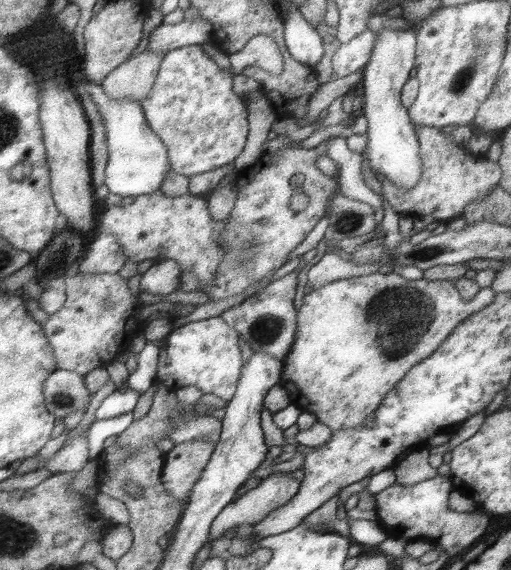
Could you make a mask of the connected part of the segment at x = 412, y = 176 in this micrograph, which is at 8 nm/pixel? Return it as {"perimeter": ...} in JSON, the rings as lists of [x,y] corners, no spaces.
{"perimeter":[[[407,24],[407,28],[381,28],[377,32],[377,44],[371,56],[371,62],[367,64],[365,78],[365,118],[369,120],[367,134],[355,134],[349,138],[349,146],[355,154],[367,152],[371,158],[373,172],[381,172],[389,180],[393,180],[397,186],[413,188],[423,172],[423,160],[421,160],[421,146],[415,132],[415,124],[409,122],[407,108],[401,104],[401,90],[409,80],[409,72],[413,66],[417,66],[417,58],[413,58],[415,50],[415,32],[413,24]]]}

